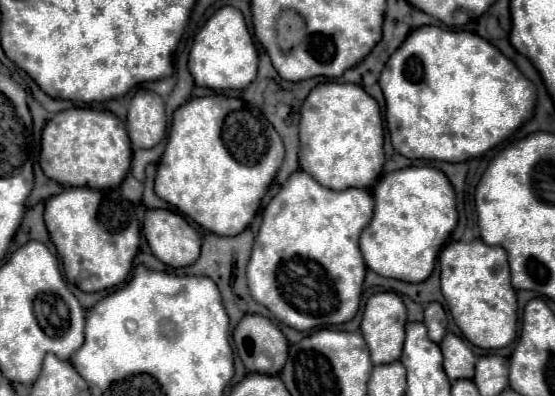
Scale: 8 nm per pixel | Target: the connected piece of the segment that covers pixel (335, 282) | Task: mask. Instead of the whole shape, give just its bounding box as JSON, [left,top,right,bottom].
[246,171,374,331]

